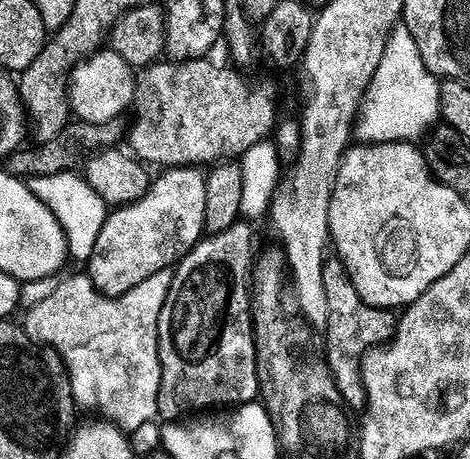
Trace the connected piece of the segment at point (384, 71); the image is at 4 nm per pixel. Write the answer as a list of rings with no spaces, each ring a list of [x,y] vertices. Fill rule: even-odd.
[[[399,25],[391,34],[380,65],[363,101],[365,127],[357,135],[372,144],[415,143],[425,130],[439,121],[442,84],[424,62],[415,36],[407,27]]]

